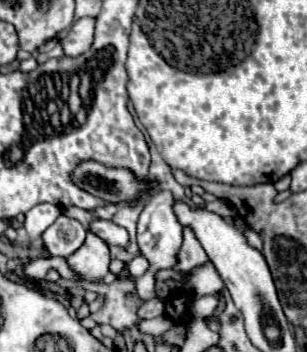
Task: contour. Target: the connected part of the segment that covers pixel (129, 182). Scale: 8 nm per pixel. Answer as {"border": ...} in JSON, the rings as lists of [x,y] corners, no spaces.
{"border":[[[81,161],[73,173],[71,173],[71,181],[73,185],[77,185],[79,189],[107,201],[113,205],[135,205],[143,195],[151,195],[155,193],[159,181],[149,181],[149,179],[139,179],[131,169],[125,167],[109,167],[103,165],[99,161]]]}

